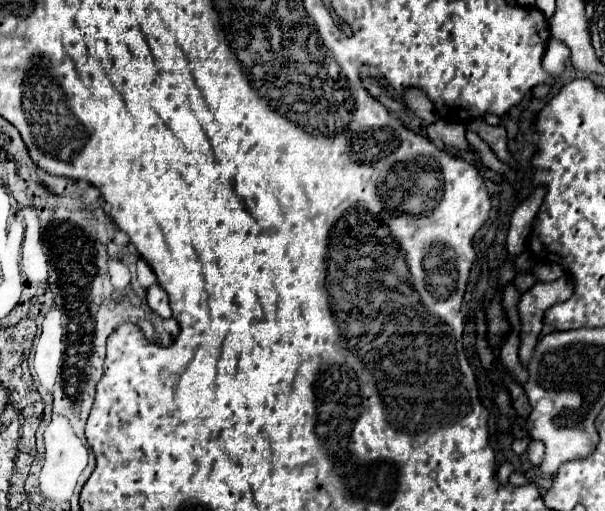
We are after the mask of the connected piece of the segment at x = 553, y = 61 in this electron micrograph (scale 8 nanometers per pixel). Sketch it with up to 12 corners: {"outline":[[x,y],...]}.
{"outline":[[549,40],[543,68],[549,74],[563,74],[569,48]]}

